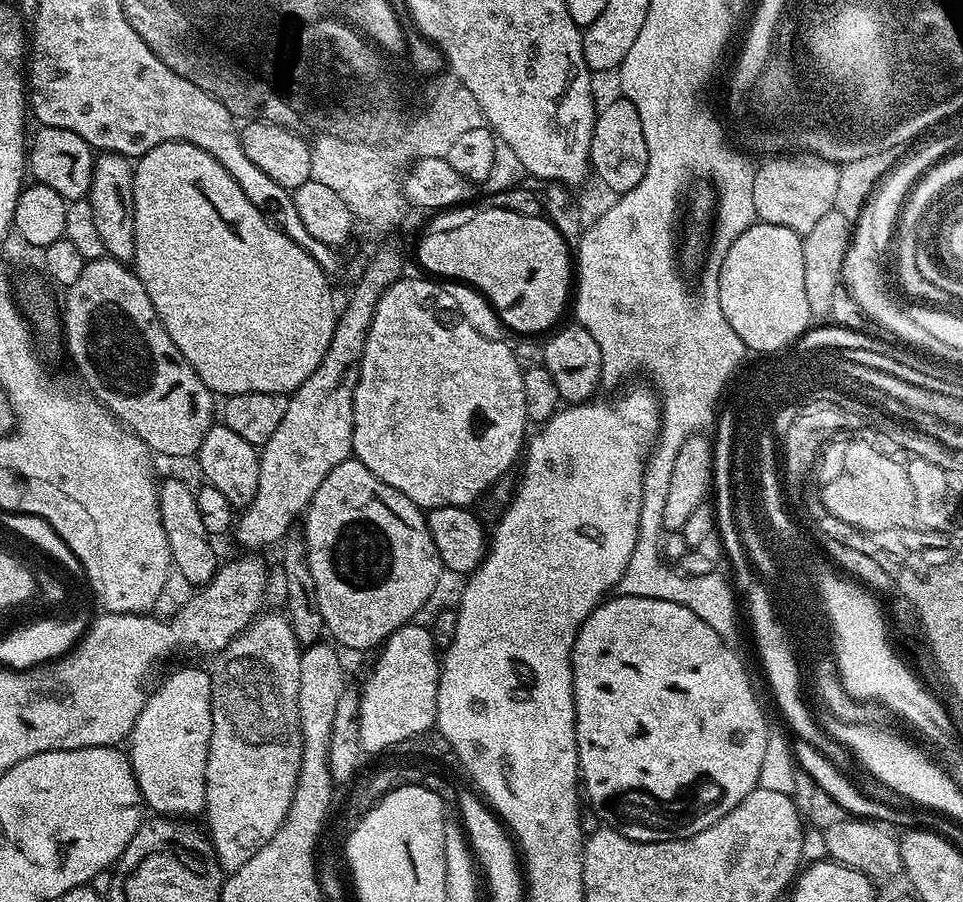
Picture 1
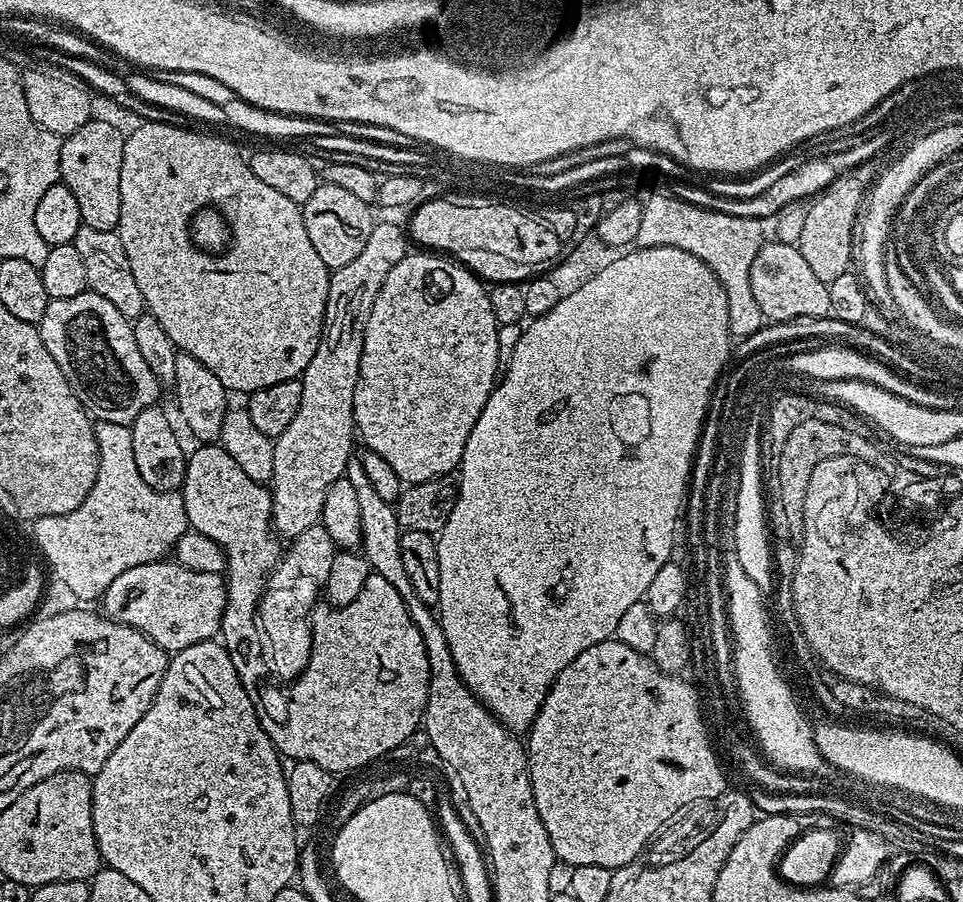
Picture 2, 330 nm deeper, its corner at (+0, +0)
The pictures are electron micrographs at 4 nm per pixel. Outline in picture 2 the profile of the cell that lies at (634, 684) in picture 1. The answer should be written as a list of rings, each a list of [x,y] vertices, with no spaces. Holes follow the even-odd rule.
[[[609,638],[582,650],[570,666],[566,666],[546,694],[532,727],[526,733],[528,753],[528,776],[532,779],[532,797],[538,806],[538,814],[546,826],[546,834],[556,851],[557,861],[572,868],[578,866],[606,866],[613,870],[633,863],[653,843],[654,837],[668,821],[688,804],[699,800],[713,800],[726,790],[724,772],[716,761],[716,752],[708,741],[710,728],[705,723],[702,700],[690,685],[679,675],[665,675],[662,669],[645,653],[626,646],[621,640]]]

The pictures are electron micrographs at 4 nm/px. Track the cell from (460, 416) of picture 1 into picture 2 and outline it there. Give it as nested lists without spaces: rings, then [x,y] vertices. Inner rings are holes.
[[[416,250],[404,256],[402,262],[398,262],[398,266],[394,266],[394,270],[390,270],[390,274],[386,274],[386,282],[382,282],[382,290],[378,290],[378,294],[374,298],[374,310],[370,310],[370,322],[366,326],[364,335],[360,377],[354,394],[356,431],[359,439],[361,441],[364,439],[363,447],[374,454],[382,454],[382,458],[386,458],[386,462],[390,462],[394,474],[398,474],[398,478],[405,485],[439,480],[455,473],[460,467],[460,459],[466,450],[466,438],[470,438],[470,430],[474,430],[474,422],[478,422],[478,414],[482,414],[492,389],[496,387],[501,368],[498,325],[494,318],[494,310],[490,306],[488,288],[482,283],[481,278],[455,259],[445,258],[443,255],[433,254],[428,250]]]

